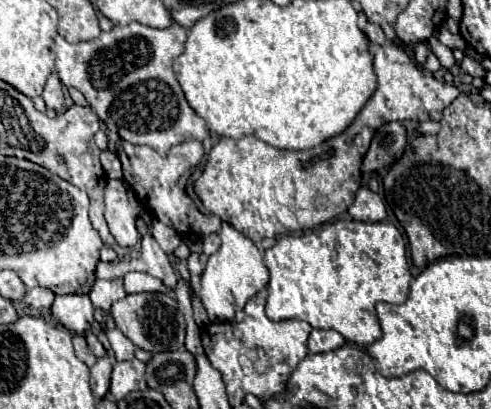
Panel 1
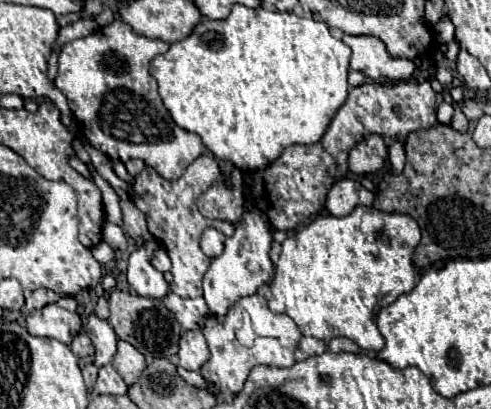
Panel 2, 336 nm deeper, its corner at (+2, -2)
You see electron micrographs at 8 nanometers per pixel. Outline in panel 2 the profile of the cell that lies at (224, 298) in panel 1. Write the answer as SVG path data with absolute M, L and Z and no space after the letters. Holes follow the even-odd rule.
M245 210L241 224L235 228L235 234L225 240L223 254L211 260L211 266L203 278L203 292L205 292L203 298L211 314L225 316L235 302L255 294L261 284L267 284L271 280L273 276L273 262L269 258L271 242L273 242L273 230L261 216L261 212Z

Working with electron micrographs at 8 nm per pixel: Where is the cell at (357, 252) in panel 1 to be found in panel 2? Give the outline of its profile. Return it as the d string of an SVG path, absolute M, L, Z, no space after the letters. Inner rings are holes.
M357 206L349 216L317 216L309 226L291 234L281 246L279 262L275 264L275 276L271 286L269 310L277 314L287 314L295 320L303 336L313 336L319 340L333 340L345 336L353 340L365 352L379 352L385 344L375 316L383 306L395 302L401 294L407 294L415 286L413 272L413 250L419 242L419 226L413 218L401 214L385 214L377 208Z

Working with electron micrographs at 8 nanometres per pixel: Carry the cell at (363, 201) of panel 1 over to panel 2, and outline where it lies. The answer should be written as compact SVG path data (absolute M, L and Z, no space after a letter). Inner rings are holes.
M351 178L337 180L327 194L325 208L333 216L349 216L359 204L363 204L361 202L361 190L363 190L363 186Z

